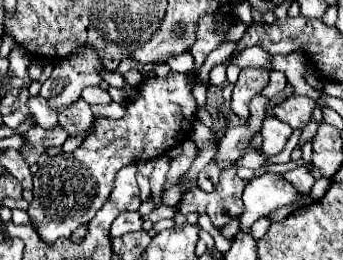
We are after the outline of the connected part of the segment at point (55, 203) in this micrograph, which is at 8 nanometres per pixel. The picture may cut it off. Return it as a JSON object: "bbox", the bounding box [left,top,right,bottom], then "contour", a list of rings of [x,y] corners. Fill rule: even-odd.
{"bbox":[27,73,197,243],"contour":[[[171,73],[167,79],[159,79],[159,77],[145,79],[139,87],[137,99],[125,107],[125,115],[121,119],[117,121],[97,119],[95,131],[85,139],[85,143],[79,149],[75,149],[73,153],[47,155],[39,163],[39,169],[33,175],[33,201],[27,209],[27,215],[35,223],[37,235],[41,237],[43,243],[55,243],[61,237],[71,237],[81,225],[87,225],[95,217],[95,213],[101,209],[101,205],[109,199],[115,175],[121,167],[133,161],[147,161],[147,159],[159,157],[171,147],[175,147],[177,143],[181,143],[183,139],[191,137],[197,105],[191,95],[191,85],[187,77],[189,75],[185,73]]]}

